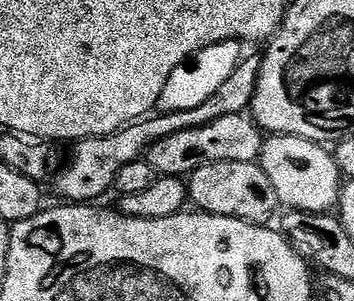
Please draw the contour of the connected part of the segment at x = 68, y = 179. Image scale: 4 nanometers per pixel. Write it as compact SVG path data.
M244 57L229 76L229 80L217 89L215 96L209 97L199 108L193 111L173 112L172 114L160 113L158 116L148 117L146 120L132 122L115 134L105 138L84 138L74 143L71 154L71 163L55 178L55 190L60 194L60 199L71 204L91 204L108 189L115 185L117 172L125 168L125 164L140 161L141 155L151 143L161 140L165 136L173 136L173 132L185 132L189 128L197 128L209 124L213 120L221 120L221 116L242 114L248 109L253 100L253 92L259 75L260 59L258 57Z

